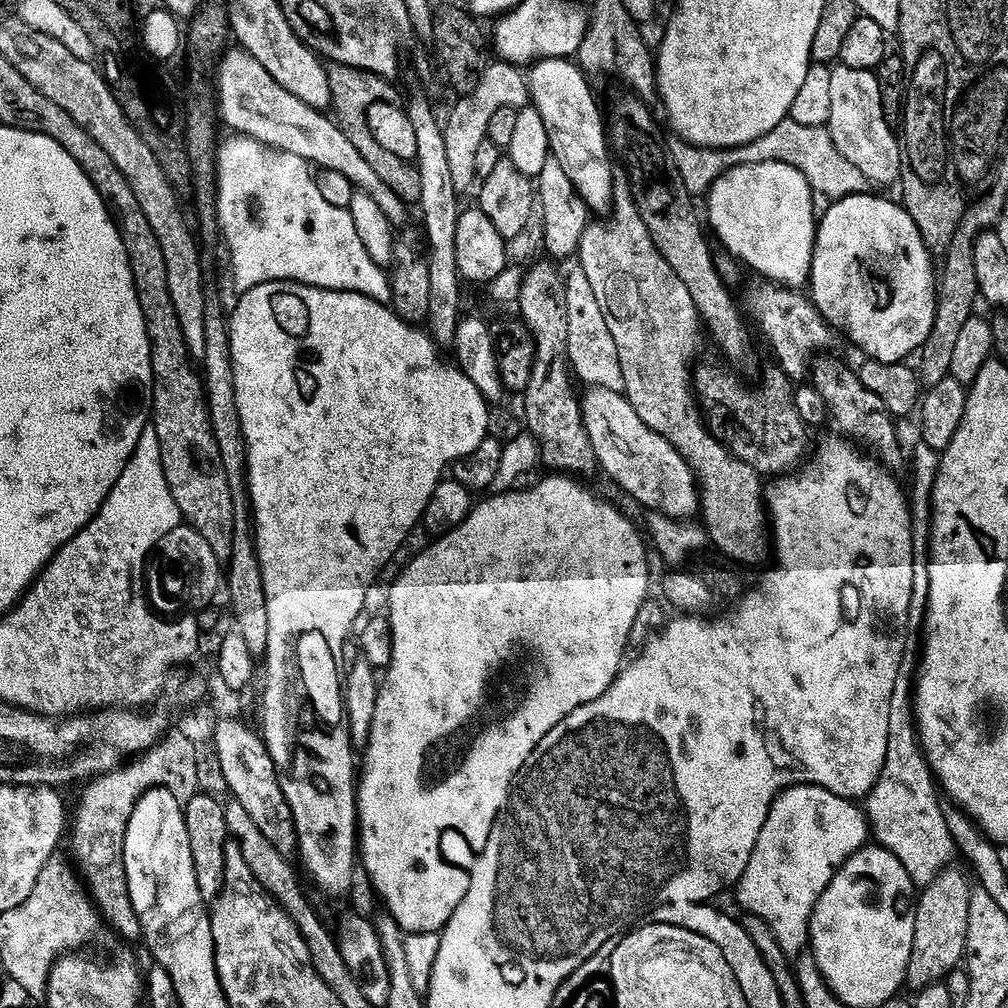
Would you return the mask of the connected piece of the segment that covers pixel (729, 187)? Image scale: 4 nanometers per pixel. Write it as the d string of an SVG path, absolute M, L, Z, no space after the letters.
M777 160L739 164L721 172L708 189L706 224L742 263L764 275L761 277L777 284L795 282L804 286L809 283L818 225L812 199L808 179L794 166Z

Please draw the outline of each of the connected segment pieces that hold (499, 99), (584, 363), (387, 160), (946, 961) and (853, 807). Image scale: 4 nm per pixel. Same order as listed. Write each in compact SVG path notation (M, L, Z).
M492 62L484 71L484 76L478 82L476 89L470 95L460 96L460 98L464 104L456 100L460 108L453 103L448 112L448 120L446 116L442 124L446 142L446 158L450 162L452 180L455 176L477 176L478 150L482 142L489 139L488 127L503 108L519 110L529 107L529 77L515 64Z
M578 266L571 267L565 275L565 284L567 286L567 354L571 371L574 373L577 381L585 380L585 385L593 388L605 388L611 392L623 393L624 379L622 378L622 362L618 358L618 346L615 345L614 338L610 335L610 329L606 326L606 318L602 318L602 310L594 298L594 290L591 289L590 280L576 282L576 286L580 286L580 288L574 290L574 292L578 292L578 298L580 300L576 303L569 302L570 294L572 294L572 280L574 278L582 278L582 276L586 276L586 272Z
M333 63L327 71L332 95L330 112L336 125L342 130L342 134L346 134L346 138L350 138L350 142L354 142L354 146L358 146L358 154L362 154L362 158L366 158L366 162L370 162L370 170L374 170L374 174L378 174L378 178L382 178L382 182L386 182L393 197L419 202L422 198L420 169L413 161L398 158L398 154L390 154L390 150L386 150L376 141L368 125L370 106L383 100L388 104L397 103L396 92L388 85L391 83L385 77L375 76L372 72L363 72L361 68L351 68L345 64Z
M956 866L941 869L915 903L914 950L911 951L907 985L919 992L955 971L965 959L973 885Z
M815 784L787 788L772 804L754 854L735 889L736 896L749 915L762 918L772 927L778 946L788 957L799 957L810 944L816 903L836 871L869 840L870 825L859 803L843 800Z

